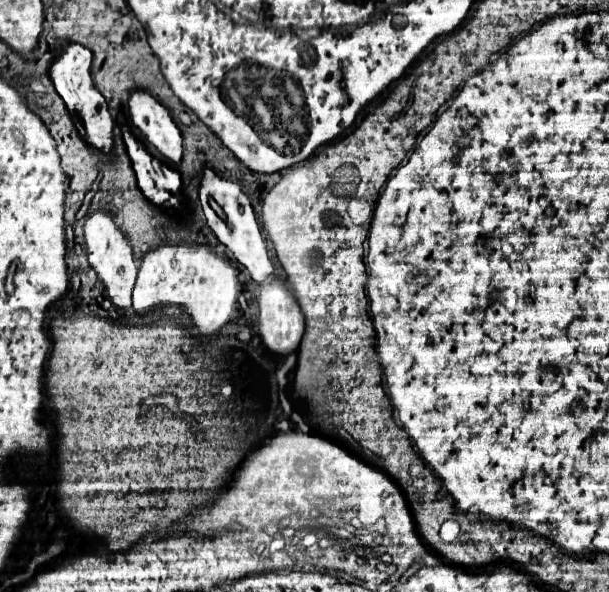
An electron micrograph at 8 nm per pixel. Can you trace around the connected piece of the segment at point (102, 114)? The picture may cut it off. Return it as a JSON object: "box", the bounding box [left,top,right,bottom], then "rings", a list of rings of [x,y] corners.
{"box":[51,44,115,154],"rings":[[[67,44],[63,48],[63,52],[57,56],[57,60],[53,62],[51,66],[51,80],[55,84],[55,90],[59,92],[59,96],[63,98],[73,122],[75,122],[75,128],[79,130],[79,136],[91,146],[95,148],[97,152],[103,152],[103,154],[113,154],[113,148],[115,148],[115,140],[113,140],[113,118],[109,114],[109,108],[107,108],[107,102],[105,98],[99,94],[99,90],[93,86],[93,80],[91,80],[91,50],[85,48],[85,46],[79,46],[79,44]]]}

